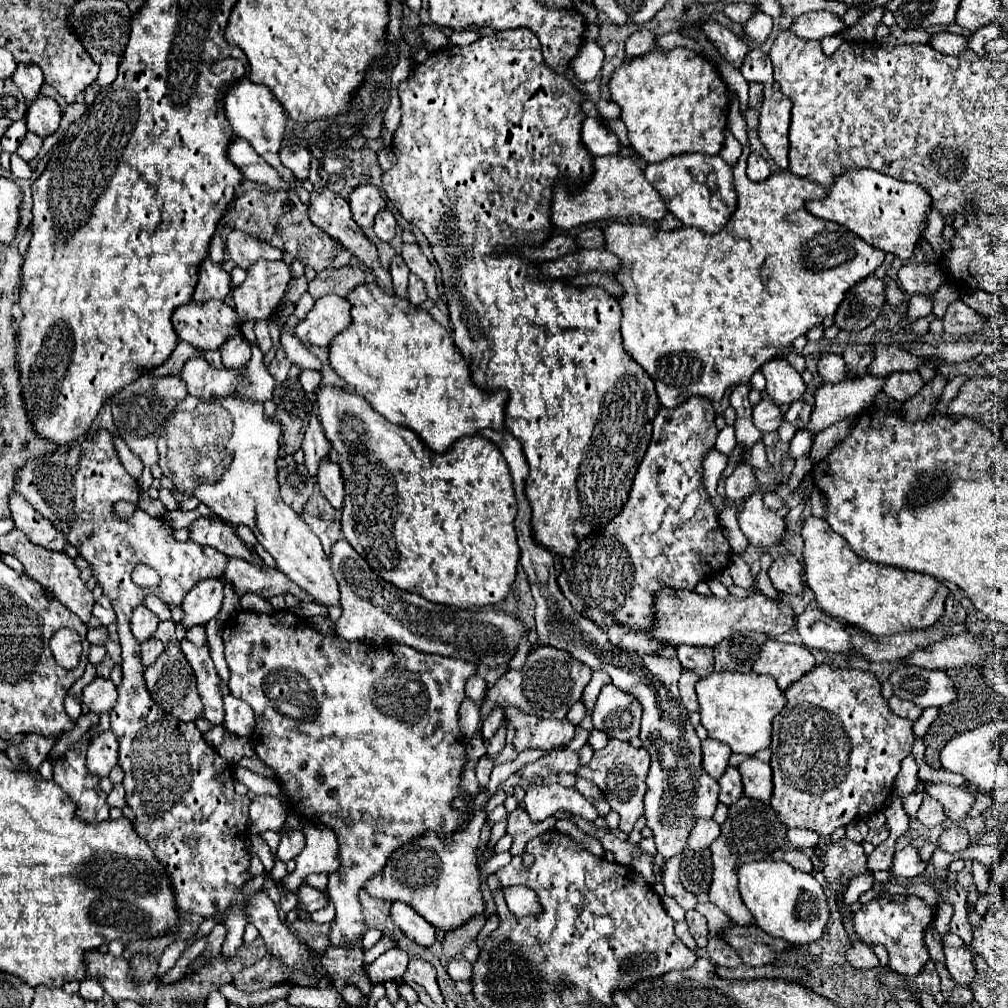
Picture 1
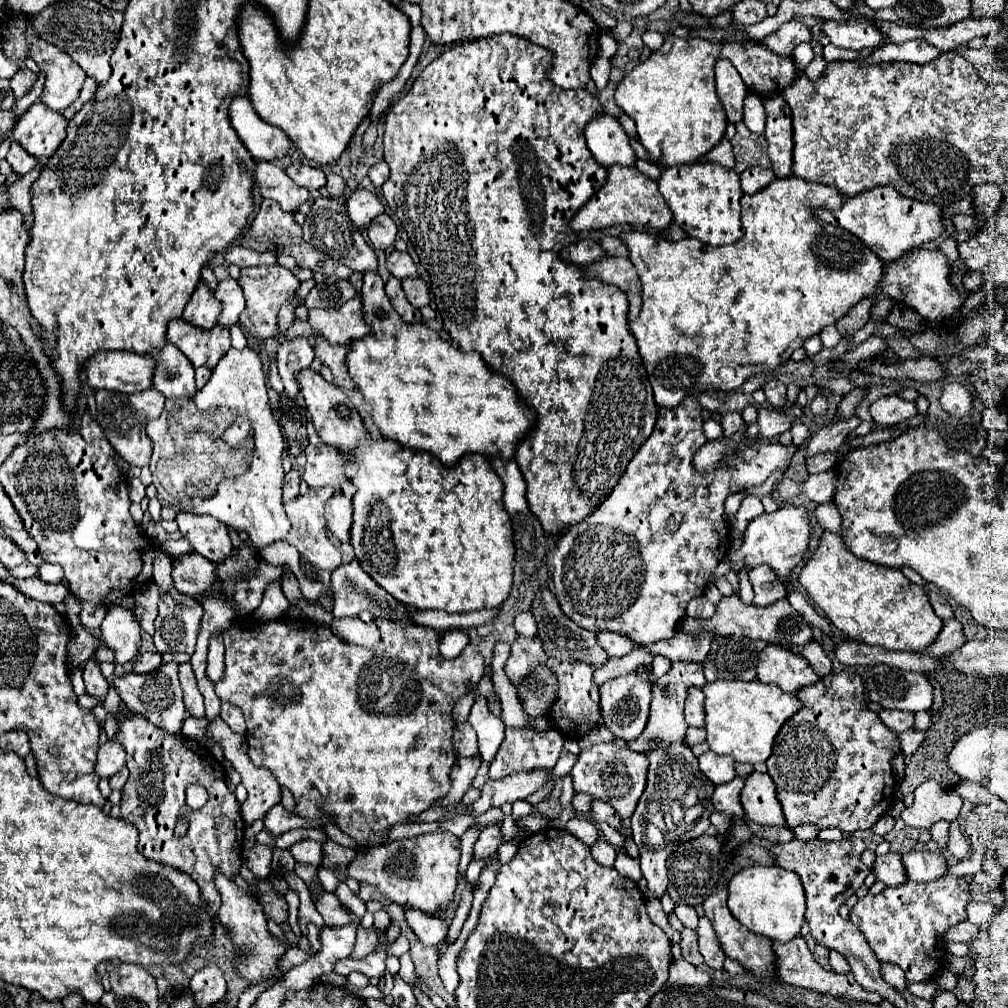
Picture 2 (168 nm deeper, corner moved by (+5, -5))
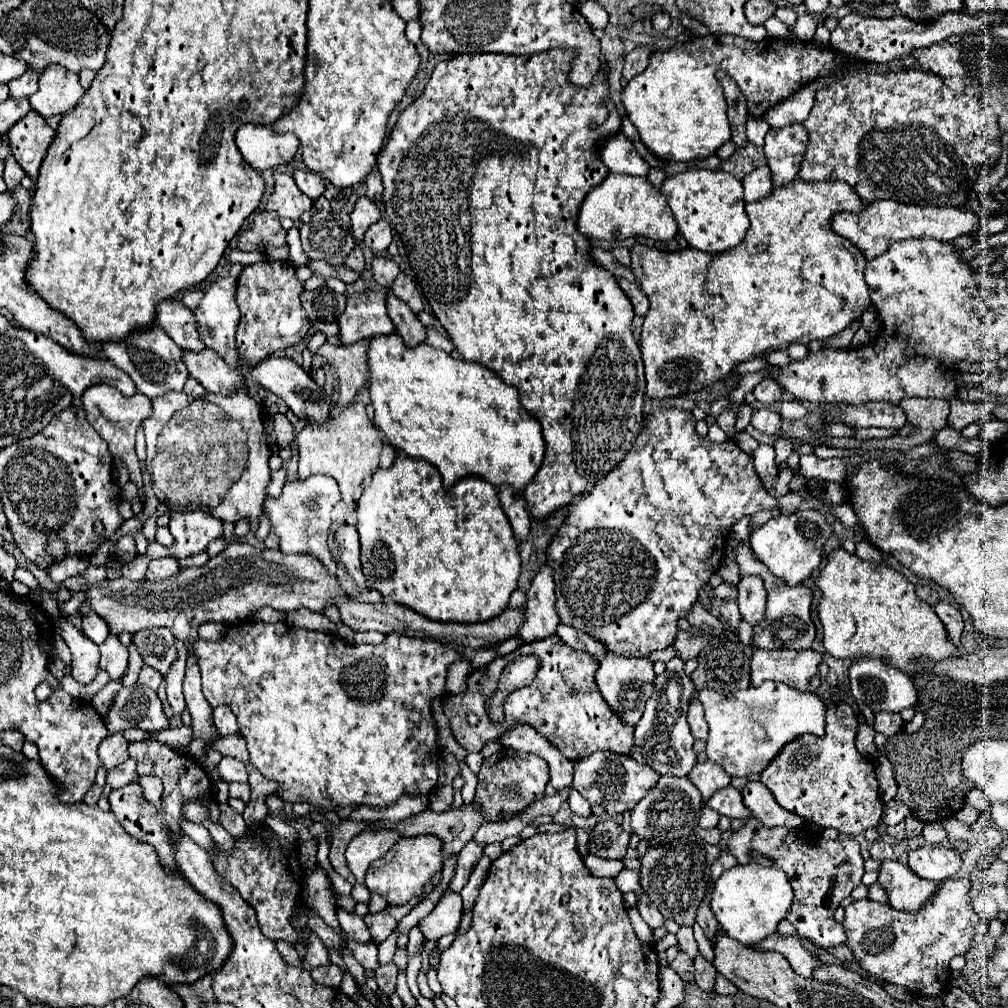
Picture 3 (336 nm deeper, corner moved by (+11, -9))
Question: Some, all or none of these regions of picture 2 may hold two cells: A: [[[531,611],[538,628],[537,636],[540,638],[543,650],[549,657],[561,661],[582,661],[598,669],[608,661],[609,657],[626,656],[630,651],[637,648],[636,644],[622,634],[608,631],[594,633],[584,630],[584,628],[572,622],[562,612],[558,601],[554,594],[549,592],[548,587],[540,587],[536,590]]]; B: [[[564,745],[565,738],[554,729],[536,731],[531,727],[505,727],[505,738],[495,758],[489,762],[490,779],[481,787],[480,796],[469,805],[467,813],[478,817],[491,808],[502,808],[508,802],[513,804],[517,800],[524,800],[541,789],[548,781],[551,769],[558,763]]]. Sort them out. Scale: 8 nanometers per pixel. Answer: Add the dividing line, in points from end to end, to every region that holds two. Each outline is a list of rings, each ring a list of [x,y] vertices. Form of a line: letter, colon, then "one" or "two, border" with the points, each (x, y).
A: two, border (596, 633), (595, 639), (597, 643), (609, 656)
B: two, border (550, 770), (540, 768), (531, 771), (518, 771), (501, 779), (489, 780)

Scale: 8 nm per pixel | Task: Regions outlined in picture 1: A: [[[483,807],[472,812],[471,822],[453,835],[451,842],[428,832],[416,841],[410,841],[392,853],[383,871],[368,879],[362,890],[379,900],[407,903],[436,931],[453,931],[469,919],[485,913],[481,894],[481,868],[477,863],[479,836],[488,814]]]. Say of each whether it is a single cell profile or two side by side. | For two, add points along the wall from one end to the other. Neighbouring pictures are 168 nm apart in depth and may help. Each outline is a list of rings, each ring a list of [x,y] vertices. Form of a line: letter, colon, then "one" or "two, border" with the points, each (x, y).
A: one

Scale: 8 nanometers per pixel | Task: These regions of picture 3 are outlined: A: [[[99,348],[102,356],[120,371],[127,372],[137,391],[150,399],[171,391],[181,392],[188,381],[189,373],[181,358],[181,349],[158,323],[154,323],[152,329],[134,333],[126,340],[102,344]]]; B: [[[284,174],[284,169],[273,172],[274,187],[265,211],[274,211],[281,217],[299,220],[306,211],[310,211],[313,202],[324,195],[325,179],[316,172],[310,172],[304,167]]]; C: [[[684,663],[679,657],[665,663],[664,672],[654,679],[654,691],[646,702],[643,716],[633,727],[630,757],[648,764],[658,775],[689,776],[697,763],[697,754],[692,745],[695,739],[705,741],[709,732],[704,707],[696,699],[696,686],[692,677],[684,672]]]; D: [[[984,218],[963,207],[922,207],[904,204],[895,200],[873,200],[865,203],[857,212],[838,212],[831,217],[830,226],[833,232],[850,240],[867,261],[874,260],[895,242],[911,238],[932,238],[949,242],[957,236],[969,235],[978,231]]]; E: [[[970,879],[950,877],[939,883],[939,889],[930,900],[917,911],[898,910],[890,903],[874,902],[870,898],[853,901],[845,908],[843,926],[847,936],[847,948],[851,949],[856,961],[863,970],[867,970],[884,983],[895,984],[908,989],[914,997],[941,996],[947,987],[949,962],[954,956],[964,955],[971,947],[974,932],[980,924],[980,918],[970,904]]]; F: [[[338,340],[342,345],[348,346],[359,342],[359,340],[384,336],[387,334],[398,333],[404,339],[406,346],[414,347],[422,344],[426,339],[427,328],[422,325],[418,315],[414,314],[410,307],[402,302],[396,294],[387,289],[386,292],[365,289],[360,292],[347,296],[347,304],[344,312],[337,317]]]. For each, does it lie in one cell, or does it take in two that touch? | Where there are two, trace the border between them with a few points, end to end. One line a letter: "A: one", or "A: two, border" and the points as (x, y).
A: one
B: two, border (292, 172), (292, 178), (297, 187), (313, 201)
C: two, border (695, 698), (689, 702), (686, 710), (687, 724), (695, 738)
D: one
E: one
F: two, border (385, 292), (386, 315), (391, 320), (395, 332)

